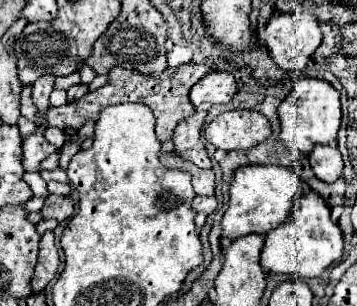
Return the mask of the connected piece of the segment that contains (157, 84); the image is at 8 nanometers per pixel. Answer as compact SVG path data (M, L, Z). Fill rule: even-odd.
M186 64L186 66L178 66L178 68L166 68L160 76L144 76L142 72L134 72L134 70L128 70L128 68L114 66L106 74L108 84L104 84L102 88L98 88L94 92L88 92L78 102L68 102L60 108L50 108L50 112L46 114L46 120L48 120L48 126L58 126L58 128L70 126L70 128L80 130L80 126L88 118L96 120L100 110L104 110L106 106L112 106L112 104L118 104L118 102L142 102L148 108L152 108L152 112L156 116L156 136L158 136L160 144L164 144L172 138L172 132L174 132L176 124L194 114L194 106L188 98L188 92L208 72L210 72L208 66Z

